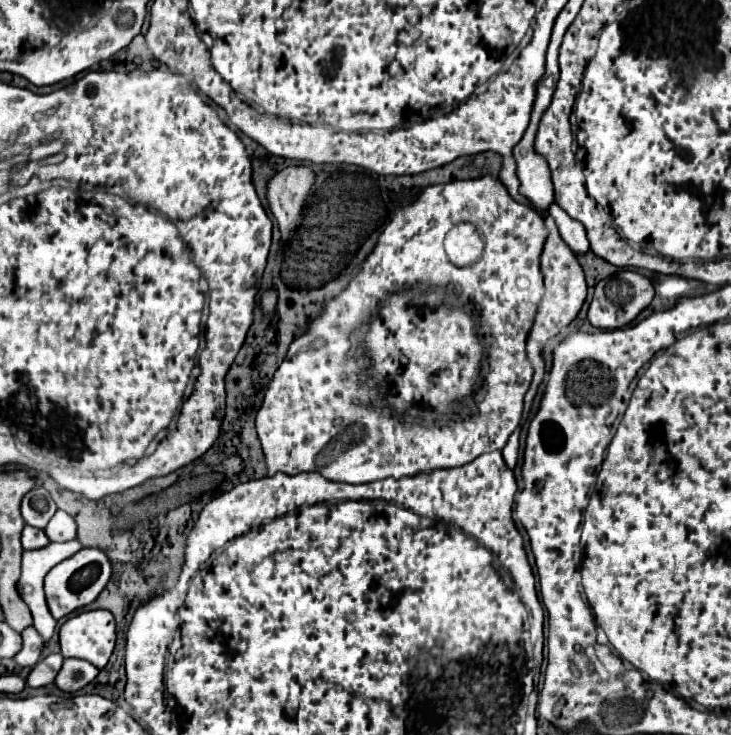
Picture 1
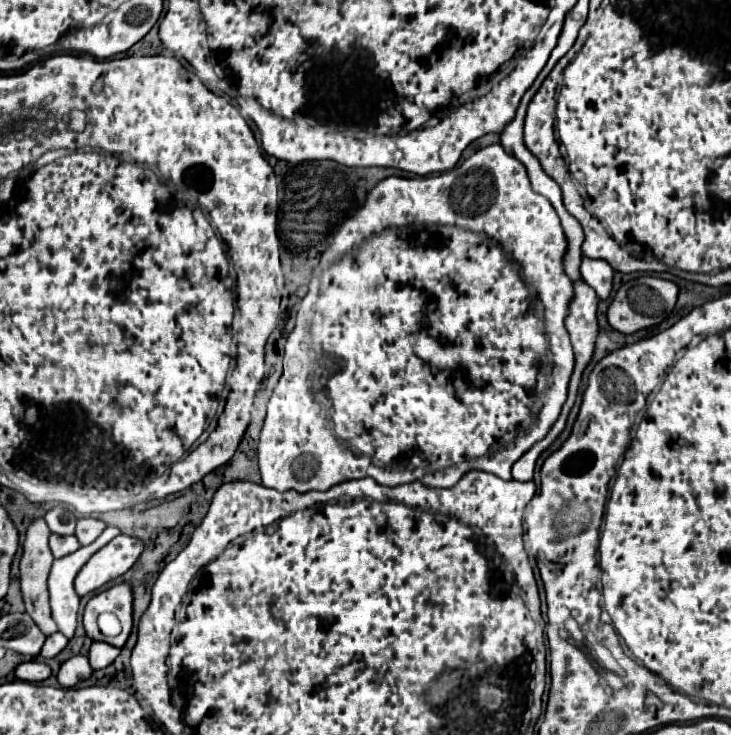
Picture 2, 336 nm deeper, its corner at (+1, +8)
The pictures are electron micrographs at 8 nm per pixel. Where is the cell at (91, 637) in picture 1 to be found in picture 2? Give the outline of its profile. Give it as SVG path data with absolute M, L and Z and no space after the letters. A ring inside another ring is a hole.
M126 582L110 586L108 590L102 590L88 600L84 608L84 630L86 630L86 636L92 638L94 642L108 640L108 644L116 648L122 648L126 644L128 634L132 630L132 590ZM100 612L114 612L118 616L118 620L122 622L122 632L118 636L106 638L100 634L96 626L96 616Z

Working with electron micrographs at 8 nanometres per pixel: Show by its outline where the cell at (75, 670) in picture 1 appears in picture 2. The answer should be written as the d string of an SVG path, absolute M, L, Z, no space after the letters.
M94 642L94 644L90 646L88 660L90 660L90 666L92 666L94 670L100 670L100 668L110 666L110 664L116 660L118 654L120 654L120 648L114 648L114 646L106 644L106 642Z

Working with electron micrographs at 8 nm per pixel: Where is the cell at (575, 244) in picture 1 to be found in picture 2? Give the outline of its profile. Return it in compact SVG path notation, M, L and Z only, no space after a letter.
M582 256L580 262L580 274L584 278L586 284L590 284L598 298L606 300L610 296L610 288L612 288L612 266L606 264L606 260L594 260L588 256Z

